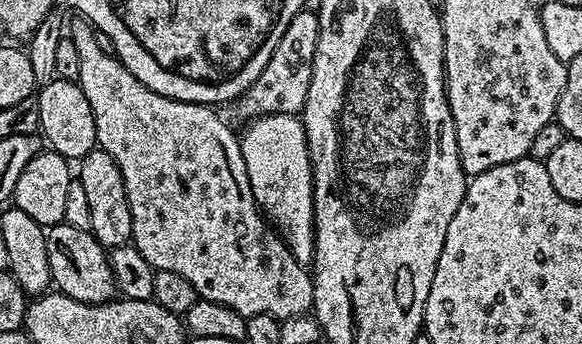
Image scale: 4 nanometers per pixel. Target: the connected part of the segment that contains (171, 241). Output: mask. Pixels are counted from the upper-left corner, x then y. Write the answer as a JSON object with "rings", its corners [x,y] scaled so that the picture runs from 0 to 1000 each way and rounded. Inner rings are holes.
{"rings":[[[132,55],[125,76],[115,84],[117,105],[125,110],[129,148],[136,148],[136,230],[143,276],[149,276],[149,299],[156,299],[156,334],[163,334],[163,392],[172,433],[184,439],[198,474],[204,474],[204,497],[211,509],[211,532],[218,555],[218,590],[225,602],[225,648],[229,651],[229,695],[225,709],[259,765],[265,788],[301,788],[301,799],[314,799],[328,834],[335,834],[340,866],[347,875],[376,881],[397,892],[412,922],[424,924],[431,916],[466,916],[478,933],[486,936],[495,922],[514,922],[529,913],[538,892],[538,811],[533,785],[515,770],[500,741],[500,730],[490,715],[488,701],[476,683],[474,666],[467,663],[455,640],[447,608],[442,605],[442,581],[431,567],[431,532],[424,520],[424,474],[418,474],[418,439],[409,390],[400,390],[400,375],[373,331],[371,314],[357,305],[337,305],[326,294],[302,294],[292,282],[282,282],[263,270],[218,195],[204,169],[184,160],[170,137],[163,116],[167,87],[144,55]]]}

